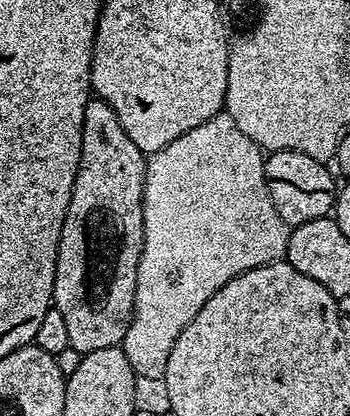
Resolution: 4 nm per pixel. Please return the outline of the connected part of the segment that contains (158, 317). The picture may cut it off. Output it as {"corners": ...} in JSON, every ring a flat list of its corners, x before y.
{"corners":[[226,113,209,117,197,129,181,133,177,141,169,141,165,149,149,156,143,186,143,248,137,265,135,308,131,328,121,344,140,380,162,380,177,337,181,337,185,325,201,313,201,305,217,289,249,269,286,260,291,228,273,209,265,181,264,158,261,148,249,141]]}

